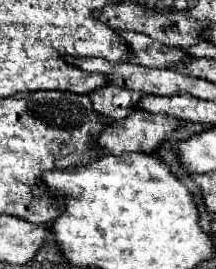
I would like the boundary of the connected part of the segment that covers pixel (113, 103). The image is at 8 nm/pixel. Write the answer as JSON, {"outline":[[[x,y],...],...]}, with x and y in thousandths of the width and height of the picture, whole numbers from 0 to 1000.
{"outline":[[[514,312],[468,320],[412,349],[412,364],[431,379],[431,409],[495,446],[579,439],[606,409],[625,409],[625,387],[644,379],[653,357],[662,349],[644,349],[644,342],[560,335],[551,320],[514,320]]]}

